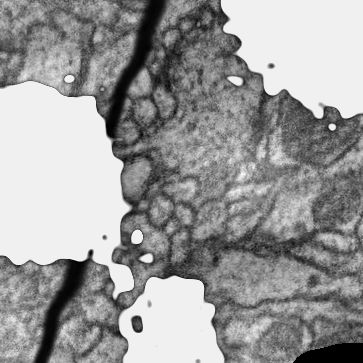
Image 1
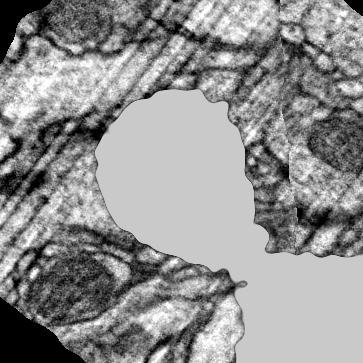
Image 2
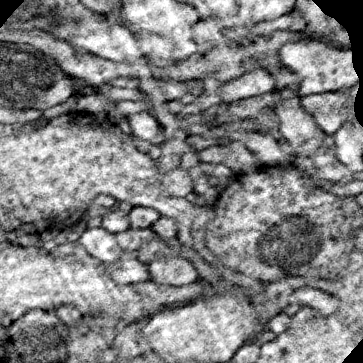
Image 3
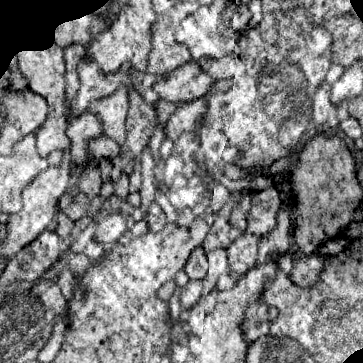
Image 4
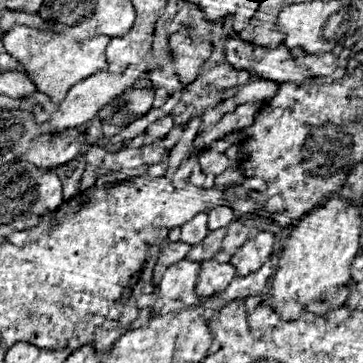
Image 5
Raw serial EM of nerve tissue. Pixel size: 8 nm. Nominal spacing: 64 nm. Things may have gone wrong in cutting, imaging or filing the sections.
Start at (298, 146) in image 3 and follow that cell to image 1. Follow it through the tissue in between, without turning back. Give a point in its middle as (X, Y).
(99, 308)

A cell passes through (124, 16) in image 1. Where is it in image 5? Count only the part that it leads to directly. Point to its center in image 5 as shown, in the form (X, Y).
(192, 342)

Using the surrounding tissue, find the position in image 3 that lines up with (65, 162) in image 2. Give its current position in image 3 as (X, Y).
(15, 202)

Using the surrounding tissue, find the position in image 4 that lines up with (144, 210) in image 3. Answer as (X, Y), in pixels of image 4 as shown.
(191, 259)

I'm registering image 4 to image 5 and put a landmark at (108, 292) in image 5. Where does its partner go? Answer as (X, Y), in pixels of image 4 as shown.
(149, 361)

